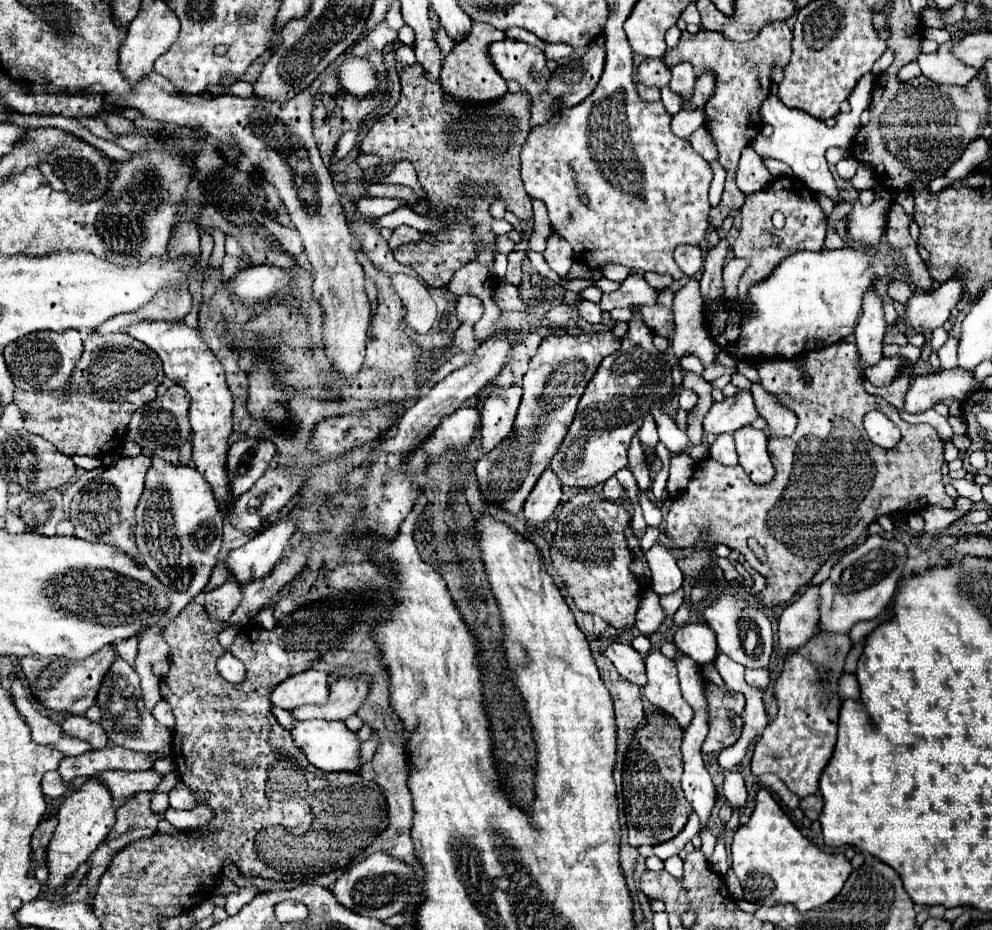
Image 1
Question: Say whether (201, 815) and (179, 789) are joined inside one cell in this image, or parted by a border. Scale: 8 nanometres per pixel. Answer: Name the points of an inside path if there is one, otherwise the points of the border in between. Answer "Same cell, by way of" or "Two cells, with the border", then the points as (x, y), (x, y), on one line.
Two cells, with the border (170, 807), (175, 808), (176, 810), (192, 810), (192, 808), (198, 806), (198, 804), (201, 801)

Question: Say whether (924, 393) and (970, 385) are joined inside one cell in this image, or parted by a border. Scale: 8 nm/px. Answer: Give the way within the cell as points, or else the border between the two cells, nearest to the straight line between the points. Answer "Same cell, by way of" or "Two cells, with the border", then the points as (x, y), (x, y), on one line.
Same cell, by way of (947, 385)

